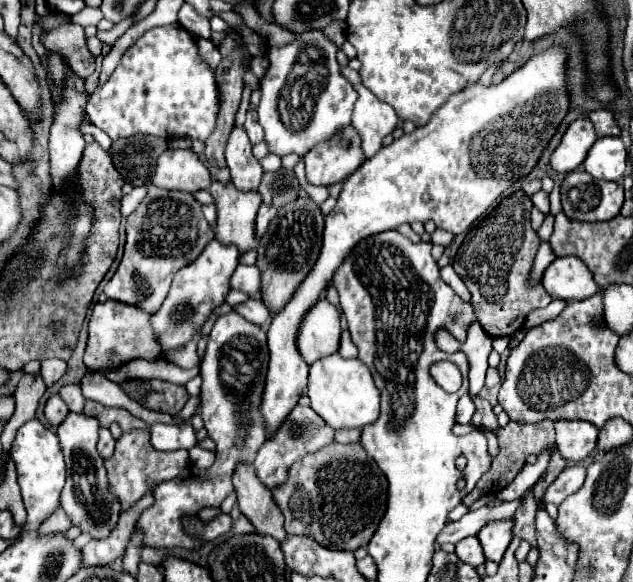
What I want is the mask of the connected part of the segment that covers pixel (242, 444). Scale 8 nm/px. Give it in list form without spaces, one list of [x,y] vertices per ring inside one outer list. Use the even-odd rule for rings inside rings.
[[[234,311],[226,313],[226,315],[220,315],[216,319],[212,331],[210,331],[206,355],[204,355],[202,367],[200,367],[200,377],[204,379],[202,393],[200,393],[200,399],[202,399],[200,415],[204,419],[204,427],[208,431],[208,437],[214,439],[214,443],[216,443],[216,463],[206,470],[199,470],[199,468],[190,464],[178,477],[174,477],[172,481],[164,481],[164,483],[160,483],[154,489],[154,505],[144,509],[140,513],[140,517],[138,517],[138,521],[136,521],[136,529],[142,533],[142,541],[140,541],[142,547],[152,547],[152,549],[180,547],[180,549],[190,549],[190,551],[200,549],[202,541],[194,539],[194,535],[188,535],[184,531],[182,517],[184,515],[194,517],[204,507],[220,507],[220,503],[226,499],[226,495],[234,491],[234,487],[232,487],[232,473],[236,469],[236,463],[238,461],[254,461],[254,455],[256,455],[258,447],[266,441],[264,419],[262,419],[262,415],[258,411],[260,395],[264,391],[266,371],[268,371],[266,329],[246,321],[242,315],[238,315]]]

